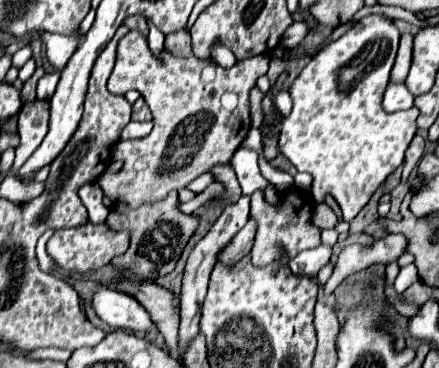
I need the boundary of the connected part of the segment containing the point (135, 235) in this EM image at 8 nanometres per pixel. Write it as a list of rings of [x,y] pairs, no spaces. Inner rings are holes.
[[[172,192],[172,194],[168,194],[166,200],[158,202],[156,206],[142,206],[138,210],[132,210],[124,204],[114,206],[106,218],[106,224],[114,232],[122,232],[122,230],[130,232],[130,248],[122,256],[114,258],[110,264],[118,270],[154,280],[158,276],[170,274],[176,268],[176,262],[178,262],[184,246],[188,244],[190,236],[196,232],[196,228],[200,224],[200,216],[184,214],[180,210],[178,192]]]

